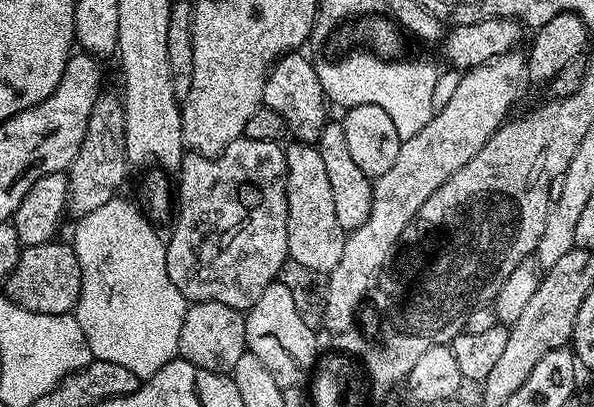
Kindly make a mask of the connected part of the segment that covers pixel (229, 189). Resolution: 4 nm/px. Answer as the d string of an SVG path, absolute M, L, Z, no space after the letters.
M242 137L231 142L223 152L214 158L207 158L205 154L188 152L180 161L178 177L180 177L180 186L178 182L176 227L173 228L172 235L167 235L166 238L166 272L170 272L170 280L174 280L174 288L178 288L178 292L182 292L182 296L187 298L189 303L217 302L218 304L226 304L235 310L246 312L255 304L258 296L262 296L262 292L266 292L268 285L279 279L282 264L289 261L287 248L287 156L285 147L279 142L250 140Z

